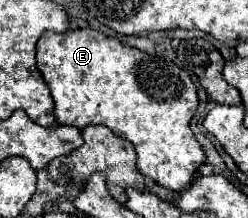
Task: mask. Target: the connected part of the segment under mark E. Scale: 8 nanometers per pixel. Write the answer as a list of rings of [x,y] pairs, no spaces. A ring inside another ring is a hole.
[[[72,29],[66,33],[46,31],[36,45],[36,65],[52,91],[54,115],[60,125],[84,129],[88,125],[106,125],[114,135],[128,139],[138,155],[138,171],[172,191],[184,191],[192,181],[198,165],[204,163],[204,151],[190,131],[190,119],[198,107],[196,87],[188,71],[176,67],[170,59],[152,57],[136,47],[122,45],[94,29]]]

